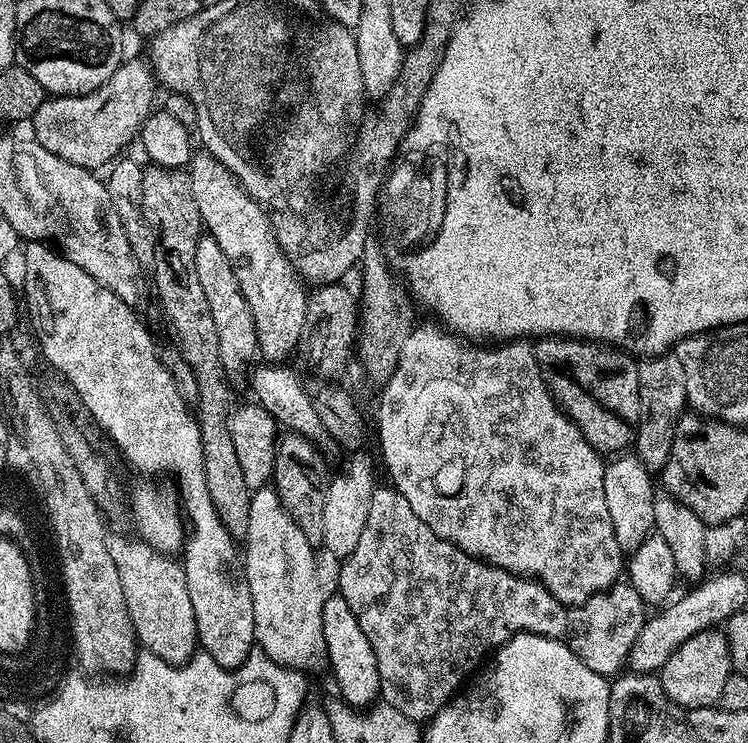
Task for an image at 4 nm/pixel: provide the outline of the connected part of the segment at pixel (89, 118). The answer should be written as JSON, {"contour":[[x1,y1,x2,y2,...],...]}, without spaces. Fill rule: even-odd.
{"contour":[[125,59,98,90,81,96,45,98,30,121,36,143,74,166,100,170,111,165,123,153,120,151,137,139,144,119,154,111,158,81,151,67,140,60]]}

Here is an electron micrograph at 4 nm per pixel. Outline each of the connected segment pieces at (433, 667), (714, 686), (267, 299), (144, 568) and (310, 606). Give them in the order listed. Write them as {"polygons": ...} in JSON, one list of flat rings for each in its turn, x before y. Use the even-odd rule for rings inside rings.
{"polygons":[[[376,486,374,488,373,497,370,498,370,510,367,511,366,524,362,529,362,535,358,537,358,546,354,546,354,550,349,556,343,557,341,564,344,565,340,568,338,594,342,598,346,598,346,606,350,606,350,610,354,610,354,618,358,618,358,622,362,626,362,634,366,634,366,638,370,638,370,646,374,646,374,658,378,658,380,696,383,703,390,705,391,708,402,714,406,714,406,718,417,722,427,722,433,716,436,716,438,710,442,710,445,704,465,687,466,681,469,679,467,676,472,671,475,673,481,667,479,664,487,656,489,659,497,648,500,648,511,636,516,636,519,632,538,634,562,642,574,655,582,658,582,662,586,662,586,666,590,666,590,670,612,678,627,665,630,650,634,646,634,642,638,638,646,619,644,600,638,594,638,590,634,590,632,585,627,582,613,584,605,592,599,592,597,596,591,596,584,604,558,602,558,598,554,598,554,594,550,594,550,590,543,588,537,580,502,570,498,566,488,563,487,560,481,560,479,556,471,556,469,552,464,552,456,544,452,544,449,540,444,540,438,534,434,534,434,530,430,530,430,526,426,526,426,522,422,522,422,518,418,518,418,514,414,514,414,510,410,510,410,502,406,502,406,498,402,498,402,494,391,486,385,486,385,488]],[[707,628,694,634,694,638,686,638,686,642,682,642,660,667,658,675,666,694,674,702,684,708,710,708,719,705,722,690,726,690,726,682,732,672,727,635,716,628]],[[196,150,192,153,186,171,190,178,190,190,194,190,194,202,198,202,198,214,207,235,222,246,230,266,234,266,234,278,242,286,242,294,254,314,256,347,259,355,268,362,284,362,291,352,297,351,302,322,306,322,306,306,309,293,306,285,296,275,296,268,282,250,270,216,253,200,230,169,222,166,218,158,209,152]],[[109,535,108,549,114,558,114,566,118,566,118,578,122,578,122,594,126,594,126,606,132,619,132,629,136,631,136,639,147,651,153,652,167,664,184,664,192,659,198,648,196,639,196,623,194,622,194,606,190,606,190,590,186,590,184,569,176,564,171,555,151,548,149,544,135,535]],[[265,486,251,493,249,502,248,538,242,544,244,573,250,582,250,598,254,598,254,634,259,651,265,652,283,668,308,670,316,659,325,655,322,634,322,606,325,589,320,589,320,576,316,573,313,544,294,522,294,518,280,505,275,487]]]}

